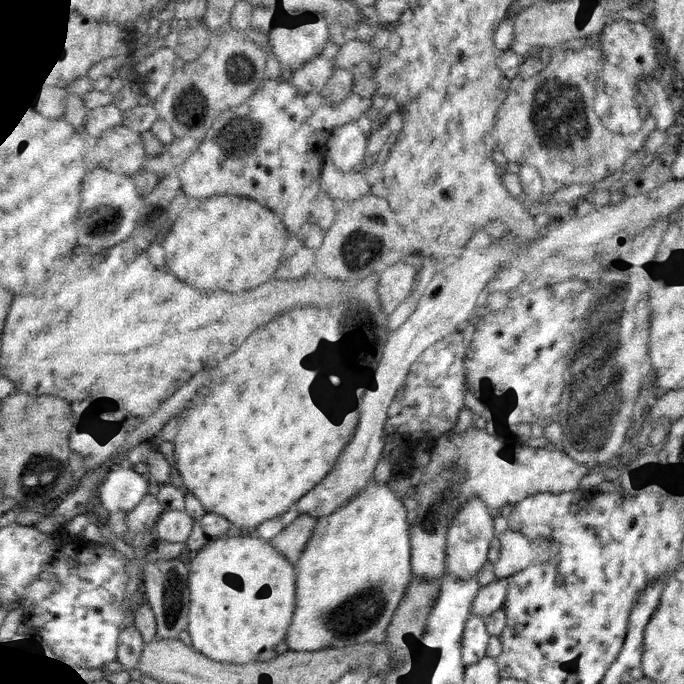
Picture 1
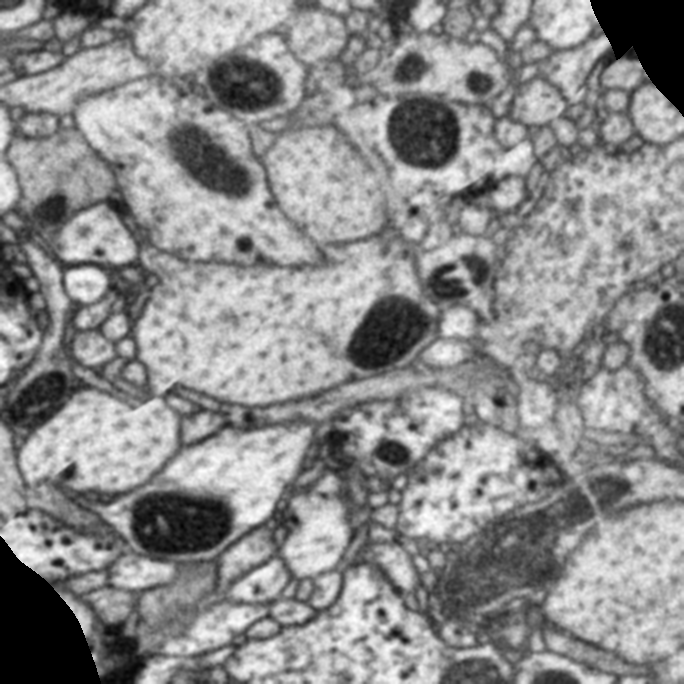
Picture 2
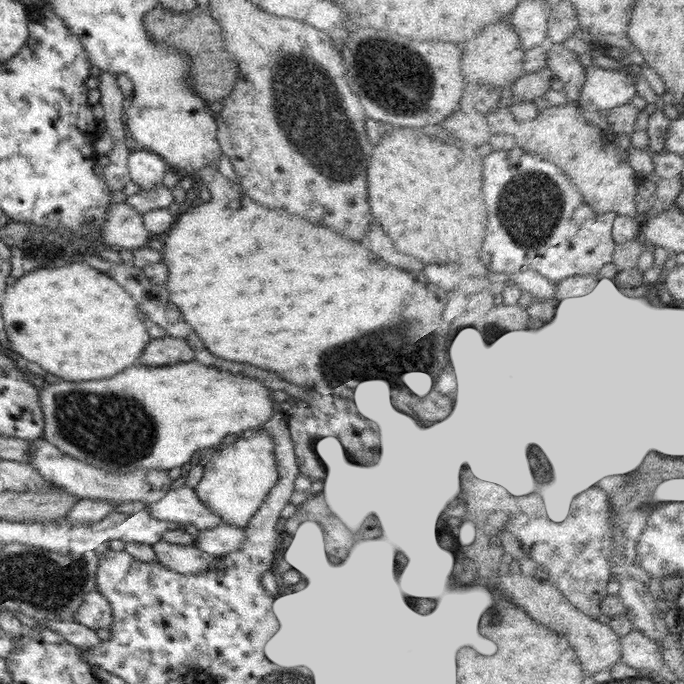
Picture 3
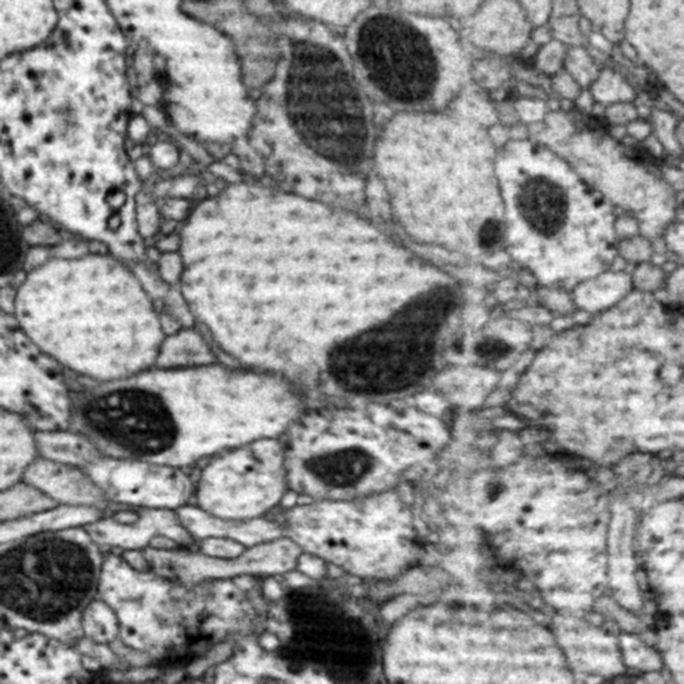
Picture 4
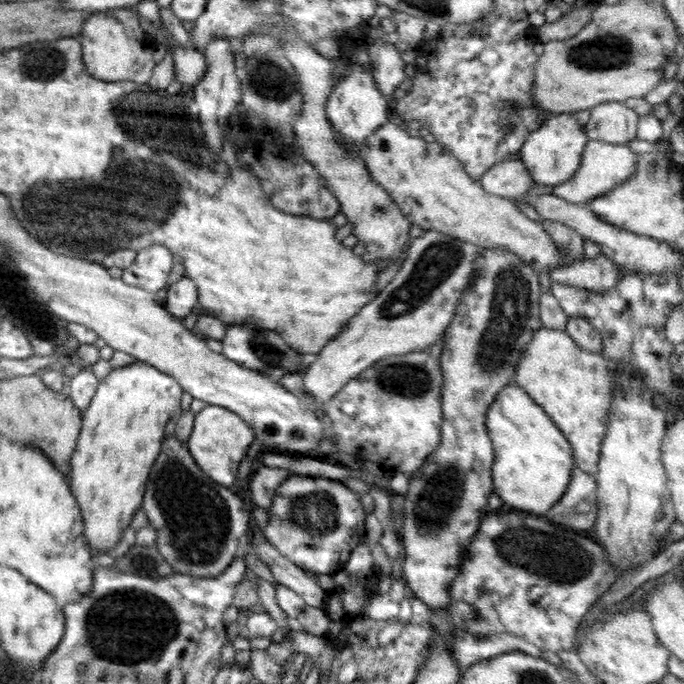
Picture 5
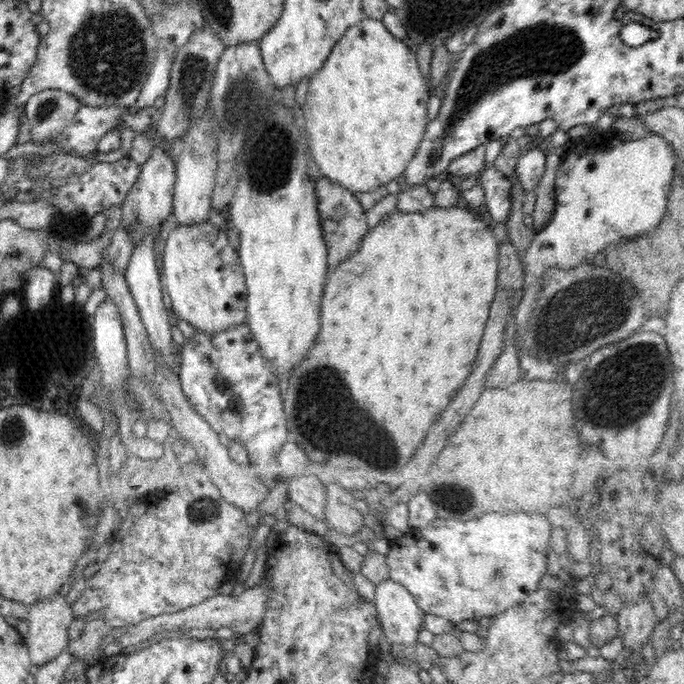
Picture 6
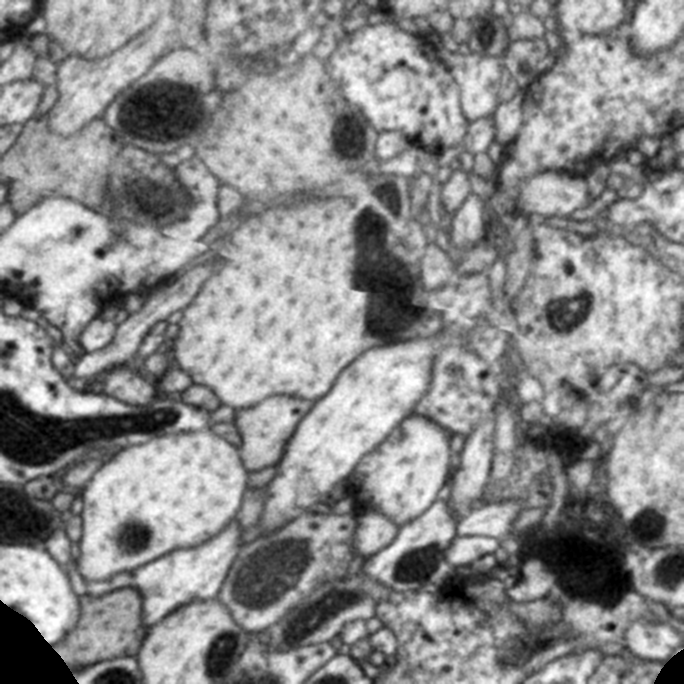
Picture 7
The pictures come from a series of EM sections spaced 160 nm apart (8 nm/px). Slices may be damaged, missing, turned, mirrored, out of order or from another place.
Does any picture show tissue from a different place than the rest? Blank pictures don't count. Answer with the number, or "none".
5

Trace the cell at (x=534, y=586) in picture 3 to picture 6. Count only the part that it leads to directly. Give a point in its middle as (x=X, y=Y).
(x=48, y=622)

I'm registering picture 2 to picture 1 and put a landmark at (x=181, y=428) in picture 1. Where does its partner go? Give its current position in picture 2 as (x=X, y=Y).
(x=174, y=286)

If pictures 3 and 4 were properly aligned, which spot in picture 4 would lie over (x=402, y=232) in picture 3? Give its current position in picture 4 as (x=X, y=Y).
(x=408, y=226)

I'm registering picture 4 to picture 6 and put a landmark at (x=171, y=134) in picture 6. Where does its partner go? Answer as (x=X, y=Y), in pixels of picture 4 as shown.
(x=136, y=511)

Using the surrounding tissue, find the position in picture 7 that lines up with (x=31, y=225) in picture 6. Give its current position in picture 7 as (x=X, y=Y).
(x=497, y=633)

